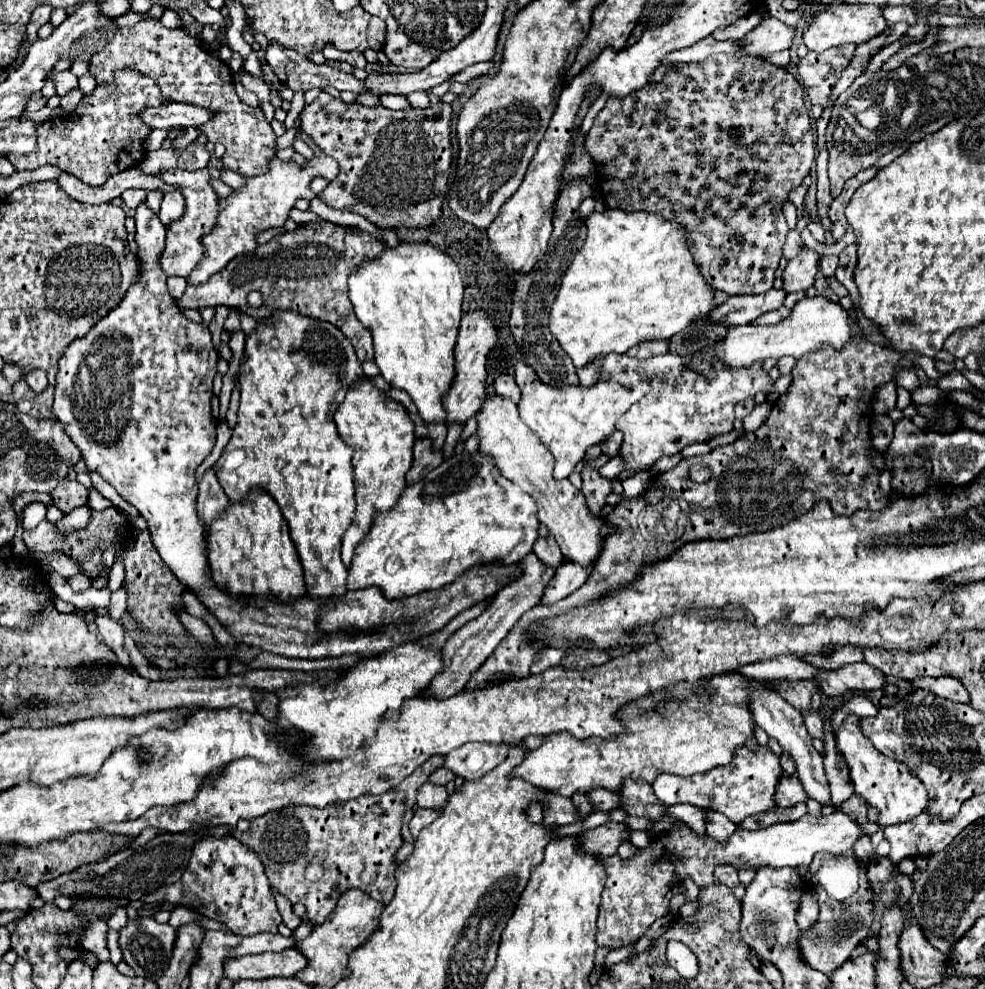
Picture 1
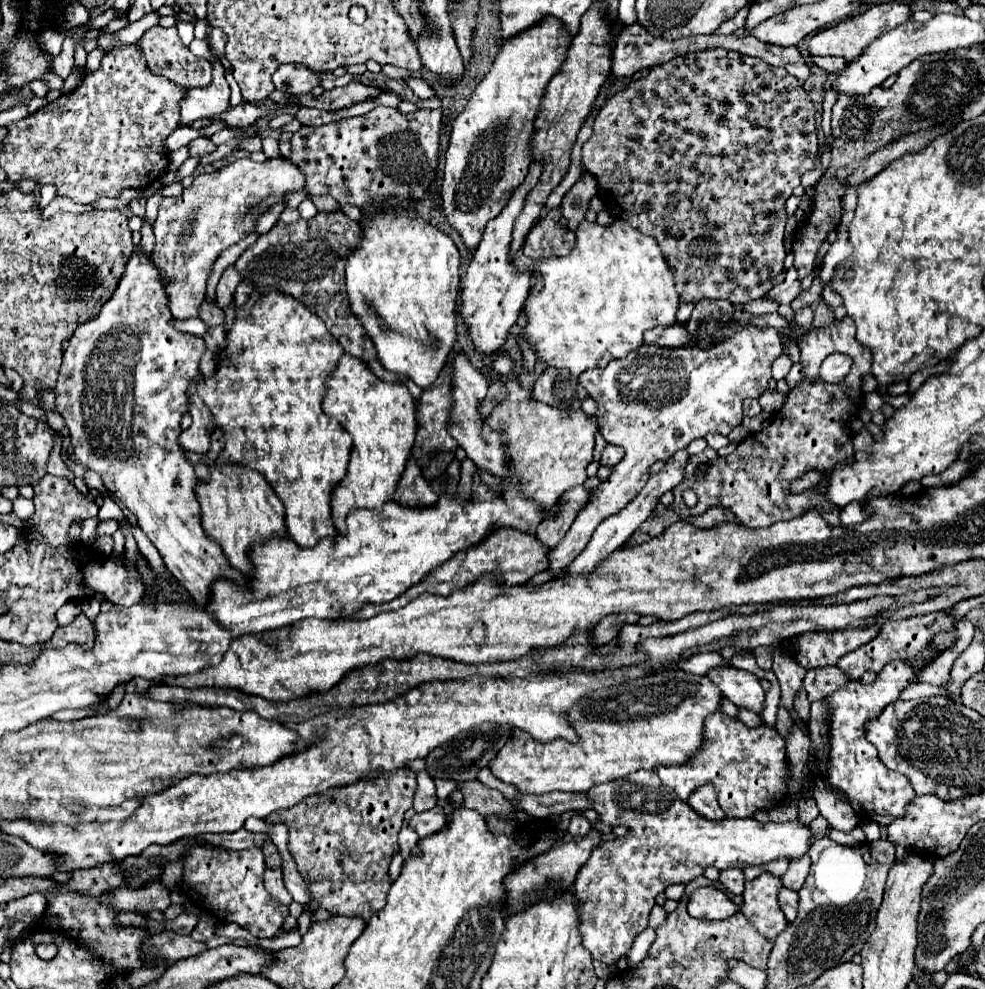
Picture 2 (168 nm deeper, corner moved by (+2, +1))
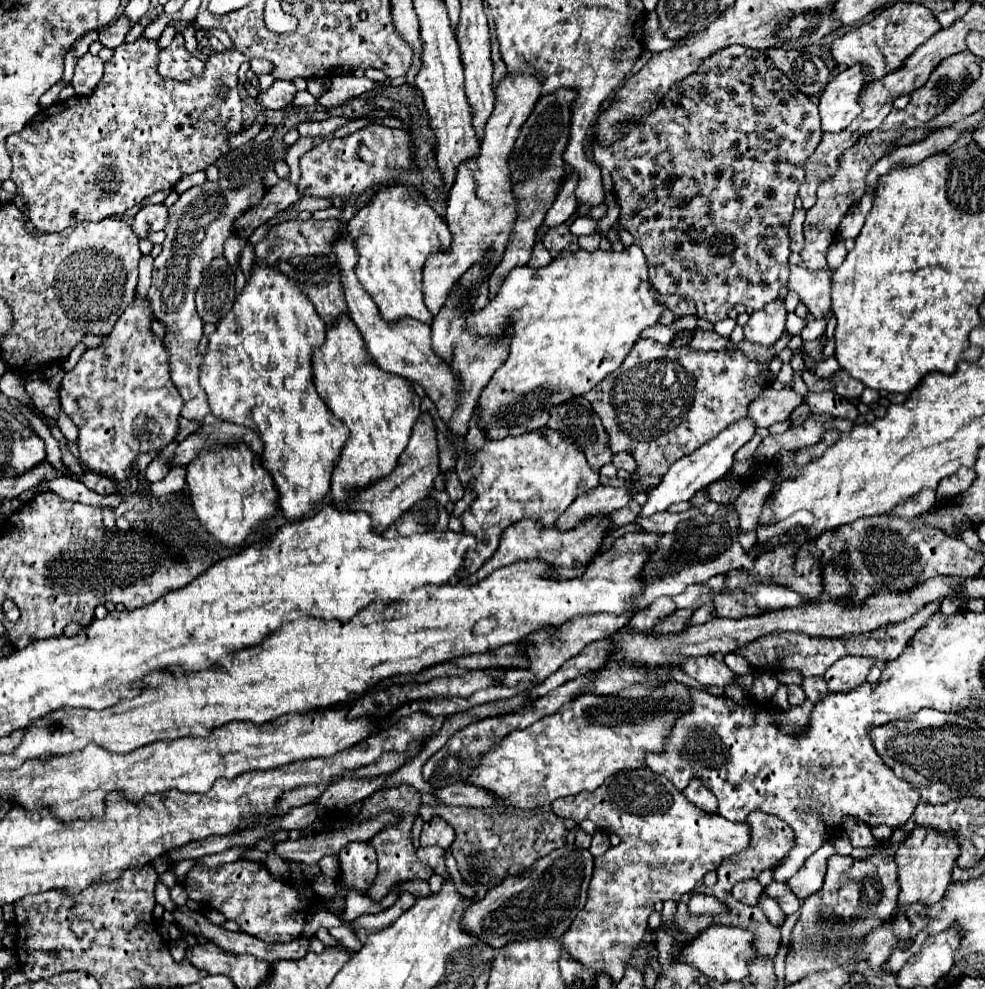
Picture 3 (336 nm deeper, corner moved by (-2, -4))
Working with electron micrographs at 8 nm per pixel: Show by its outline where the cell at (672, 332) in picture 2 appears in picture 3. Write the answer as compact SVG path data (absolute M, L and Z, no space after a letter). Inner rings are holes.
M696 328L692 332L692 340L686 346L694 348L694 350L724 350L726 342L728 342L728 338L722 338L716 332L706 332L706 330Z

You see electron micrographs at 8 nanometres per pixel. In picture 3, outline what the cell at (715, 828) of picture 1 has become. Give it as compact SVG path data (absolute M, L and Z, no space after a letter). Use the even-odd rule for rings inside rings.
M692 780L690 786L686 786L684 790L684 796L700 810L704 812L712 812L716 814L718 812L718 802L716 802L716 796L698 780Z

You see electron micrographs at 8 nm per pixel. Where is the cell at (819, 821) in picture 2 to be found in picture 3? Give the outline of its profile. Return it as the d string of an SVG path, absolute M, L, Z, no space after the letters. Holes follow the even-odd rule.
M826 842L824 846L820 846L820 850L816 850L812 856L806 858L806 862L800 866L800 870L792 878L788 878L786 884L800 900L804 900L806 896L822 888L822 880L826 874L826 860L832 854L834 854L834 848Z

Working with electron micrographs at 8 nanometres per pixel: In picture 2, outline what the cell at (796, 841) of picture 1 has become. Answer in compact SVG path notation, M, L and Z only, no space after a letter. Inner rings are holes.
M634 771L624 779L608 781L602 785L594 785L586 791L586 797L592 809L598 813L600 821L606 825L624 825L628 833L614 841L604 841L592 851L592 857L580 869L574 883L576 911L578 911L578 929L582 937L582 945L590 951L592 959L598 959L606 965L614 965L626 951L632 947L632 941L638 933L648 927L648 913L654 907L654 897L660 895L672 883L688 883L704 873L706 867L714 865L716 869L728 867L750 867L750 865L766 865L774 859L788 857L796 859L808 851L808 825L800 821L788 823L758 823L756 819L738 819L724 817L722 821L710 821L698 815L686 801L682 801L672 789L662 785L654 771Z

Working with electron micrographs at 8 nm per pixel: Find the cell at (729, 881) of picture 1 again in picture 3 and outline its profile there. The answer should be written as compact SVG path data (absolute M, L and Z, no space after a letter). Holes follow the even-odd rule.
M750 878L750 880L738 882L738 884L732 888L732 894L734 894L740 902L744 902L744 904L748 904L748 906L756 906L758 896L760 896L762 890L764 890L764 888L760 886L760 882Z

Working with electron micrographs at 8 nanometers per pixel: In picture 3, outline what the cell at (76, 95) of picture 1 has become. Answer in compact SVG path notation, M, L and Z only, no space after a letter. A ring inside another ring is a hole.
M90 30L88 34L84 34L84 36L80 36L74 44L72 44L72 54L86 54L88 52L88 46L92 44L92 42L96 42L98 40L98 32L94 32L94 30Z

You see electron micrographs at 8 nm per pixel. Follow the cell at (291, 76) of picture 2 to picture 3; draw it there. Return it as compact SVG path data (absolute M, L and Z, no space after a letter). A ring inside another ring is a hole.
M276 80L276 82L270 86L270 90L260 92L258 102L260 102L262 106L266 106L268 110L280 110L280 108L288 106L288 104L294 100L296 92L298 92L298 90L296 90L296 86L294 86L292 82Z

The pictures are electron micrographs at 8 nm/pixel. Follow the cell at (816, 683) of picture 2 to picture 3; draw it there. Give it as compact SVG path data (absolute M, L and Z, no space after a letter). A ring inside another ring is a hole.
M804 678L802 688L804 688L804 692L806 692L806 696L812 704L820 702L820 698L826 698L830 694L828 688L826 688L824 678Z

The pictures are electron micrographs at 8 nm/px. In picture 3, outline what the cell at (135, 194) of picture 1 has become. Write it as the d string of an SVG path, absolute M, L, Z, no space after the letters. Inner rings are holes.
M154 204L140 208L140 212L134 216L132 228L136 230L138 238L146 238L152 230L164 230L168 218L168 208L164 204Z

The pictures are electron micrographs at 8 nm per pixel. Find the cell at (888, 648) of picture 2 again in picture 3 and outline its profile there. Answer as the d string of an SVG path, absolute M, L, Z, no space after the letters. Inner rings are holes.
M844 656L836 660L836 664L824 674L824 680L828 682L830 692L848 692L860 686L868 670L872 666L884 666L886 662L872 662L872 658L856 658L856 656Z

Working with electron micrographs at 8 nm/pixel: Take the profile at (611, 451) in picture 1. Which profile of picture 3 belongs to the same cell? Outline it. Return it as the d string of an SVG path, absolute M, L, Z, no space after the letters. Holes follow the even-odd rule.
M618 452L618 454L614 454L614 458L612 458L612 464L614 464L616 468L622 468L622 470L626 470L626 472L634 472L634 468L636 468L636 464L634 464L634 458L630 456L630 452Z

